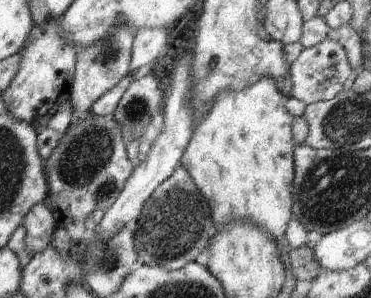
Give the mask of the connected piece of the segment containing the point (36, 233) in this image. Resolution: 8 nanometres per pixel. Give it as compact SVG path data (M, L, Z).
M34 204L23 221L26 228L26 248L30 254L40 254L52 245L57 228L52 212L43 204Z

